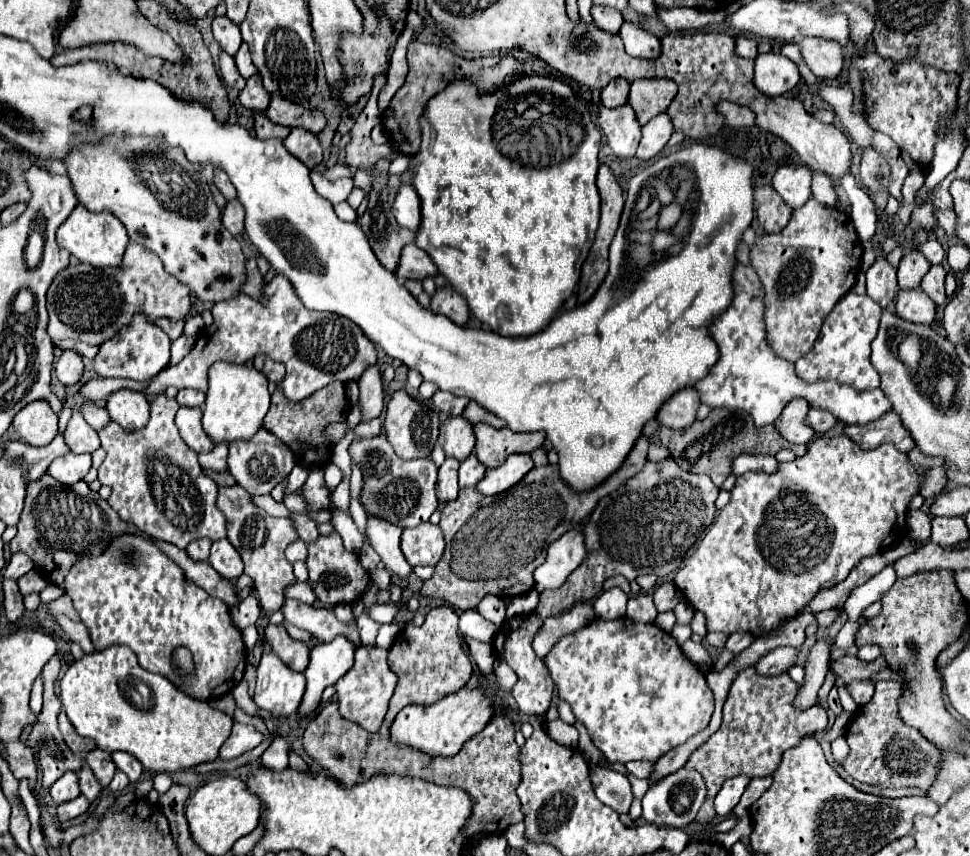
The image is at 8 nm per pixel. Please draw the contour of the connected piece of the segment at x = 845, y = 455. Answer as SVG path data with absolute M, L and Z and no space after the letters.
M840 435L840 437L818 437L812 443L808 443L808 451L798 457L796 461L790 463L780 463L778 471L774 475L764 475L764 473L744 473L736 479L734 489L730 491L730 503L716 515L716 521L710 525L702 539L702 543L698 545L698 549L690 555L690 559L678 569L674 583L678 585L680 591L684 591L684 597L688 599L688 603L702 611L706 615L706 627L708 631L720 631L726 635L732 635L736 631L742 633L750 633L754 639L758 637L766 637L774 631L778 631L786 621L794 619L796 615L800 615L804 611L804 607L822 591L822 589L830 589L838 583L842 583L848 573L860 563L860 559L868 557L868 555L876 555L878 551L886 549L888 545L896 543L898 539L906 535L906 505L910 501L912 495L918 493L920 481L922 481L922 473L924 469L912 467L908 463L906 453L898 451L894 445L884 443L876 449L860 449L850 437Z

